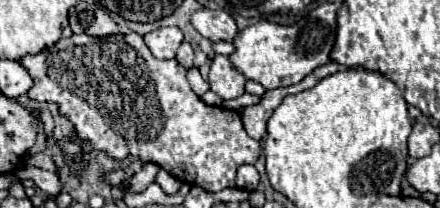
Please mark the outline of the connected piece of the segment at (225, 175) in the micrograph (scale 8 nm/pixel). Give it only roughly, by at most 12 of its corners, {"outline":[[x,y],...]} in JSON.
{"outline":[[72,35],[20,59],[26,93],[86,151],[222,191],[256,163],[206,105],[140,35]]}

